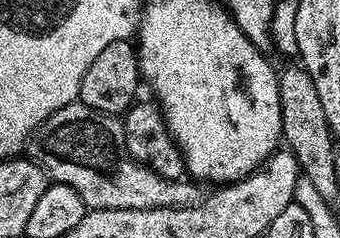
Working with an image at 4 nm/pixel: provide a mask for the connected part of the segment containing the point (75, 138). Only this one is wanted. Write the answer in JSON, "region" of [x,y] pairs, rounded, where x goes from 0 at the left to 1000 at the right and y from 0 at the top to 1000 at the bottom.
{"region":[[[232,424],[203,433],[174,458],[138,508],[126,508],[85,576],[79,605],[82,664],[115,697],[144,739],[147,756],[185,777],[209,777],[232,828],[244,828],[253,874],[276,887],[303,878],[456,878],[459,870],[565,870],[594,849],[597,815],[576,765],[529,752],[482,752],[444,710],[409,693],[382,660],[368,622],[362,525],[341,483],[291,475]]]}

